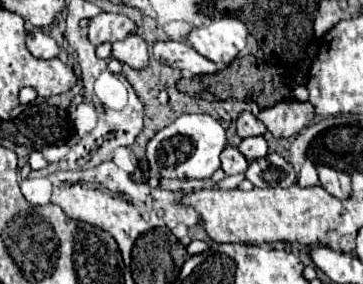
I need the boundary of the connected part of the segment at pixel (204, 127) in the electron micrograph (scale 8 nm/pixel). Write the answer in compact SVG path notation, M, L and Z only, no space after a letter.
M184 114L180 118L176 118L170 126L162 128L146 146L146 156L148 156L148 164L150 170L158 170L158 174L162 178L194 178L194 180L202 180L202 178L210 178L218 168L220 168L220 152L226 146L226 130L220 126L218 120L214 120L212 116L206 114Z

